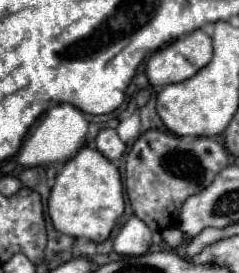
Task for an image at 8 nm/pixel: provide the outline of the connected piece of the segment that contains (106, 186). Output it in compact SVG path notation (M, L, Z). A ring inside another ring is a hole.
M82 148L72 160L64 164L64 170L58 172L56 184L48 198L48 214L54 228L72 238L86 238L90 242L104 242L116 220L124 212L124 194L118 168L104 160L94 148Z

